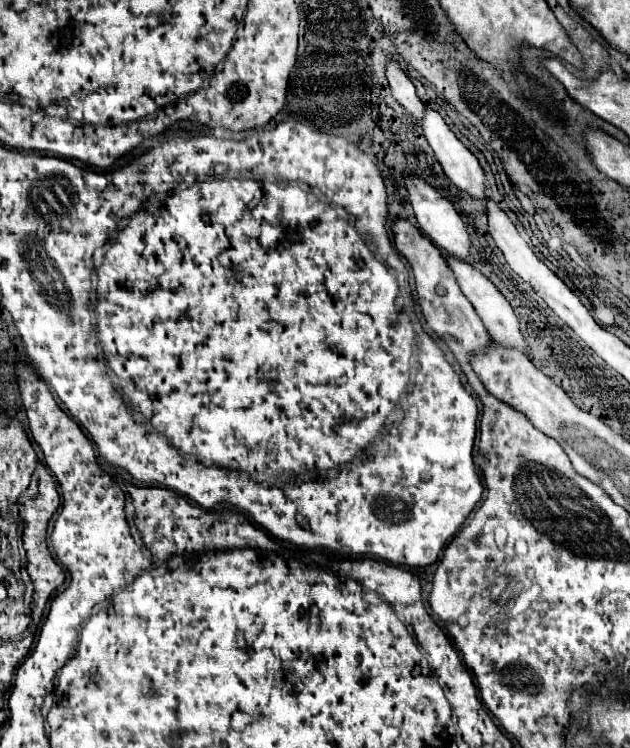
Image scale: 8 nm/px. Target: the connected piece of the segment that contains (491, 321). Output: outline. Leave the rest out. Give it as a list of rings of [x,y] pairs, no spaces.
[[[447,258],[447,264],[449,264],[449,268],[453,270],[453,276],[455,276],[455,280],[457,280],[461,292],[467,296],[467,300],[473,304],[475,312],[477,312],[479,318],[483,320],[483,324],[485,324],[489,336],[491,336],[495,342],[503,344],[503,346],[513,346],[513,348],[525,350],[525,348],[527,348],[527,342],[525,342],[525,338],[523,338],[521,332],[519,332],[517,316],[515,316],[511,304],[505,300],[505,296],[495,288],[495,284],[493,284],[489,278],[485,278],[479,270],[475,270],[475,268],[473,268],[469,262],[465,262],[465,260]]]

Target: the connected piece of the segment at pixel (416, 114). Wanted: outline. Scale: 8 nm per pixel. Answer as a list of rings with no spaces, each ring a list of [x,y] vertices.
[[[387,60],[385,64],[385,74],[387,74],[387,82],[389,82],[389,88],[395,96],[395,100],[399,100],[405,110],[417,120],[421,122],[423,120],[423,110],[425,110],[425,104],[419,100],[417,92],[415,92],[415,86],[413,82],[407,78],[407,74],[401,70],[399,62],[397,60]]]

